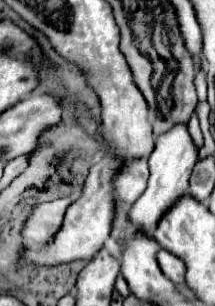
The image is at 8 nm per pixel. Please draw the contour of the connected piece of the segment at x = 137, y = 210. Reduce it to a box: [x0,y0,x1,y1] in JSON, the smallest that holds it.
[128,127,198,235]

